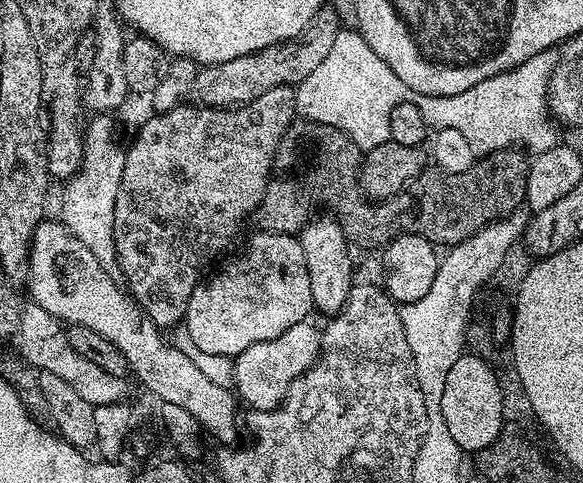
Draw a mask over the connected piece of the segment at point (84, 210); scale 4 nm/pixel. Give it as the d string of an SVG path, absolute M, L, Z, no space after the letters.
M95 112L90 117L91 123L88 126L86 123L83 130L83 162L79 166L78 174L74 174L66 183L61 222L70 234L77 236L77 240L85 244L85 248L89 248L89 252L93 252L93 256L97 256L99 262L111 264L115 262L115 197L117 188L121 188L121 172L125 168L127 152L124 143L115 139L115 122L110 113Z

